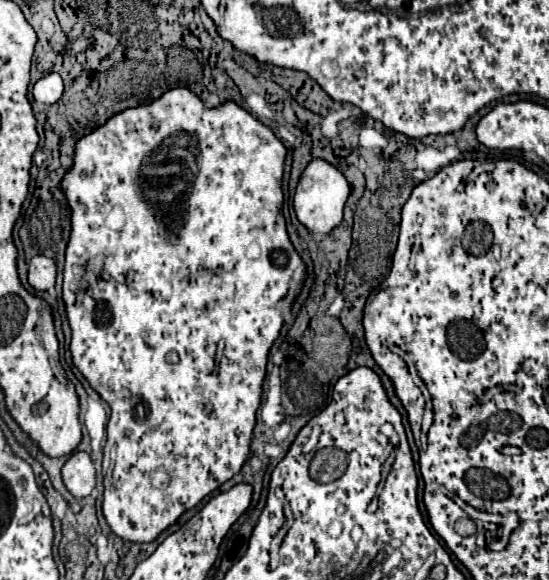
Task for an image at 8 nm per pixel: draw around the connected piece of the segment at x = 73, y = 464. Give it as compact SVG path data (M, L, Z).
M82 451L70 455L66 465L62 467L62 479L66 489L74 497L88 497L96 485L94 465L90 461L90 455Z

